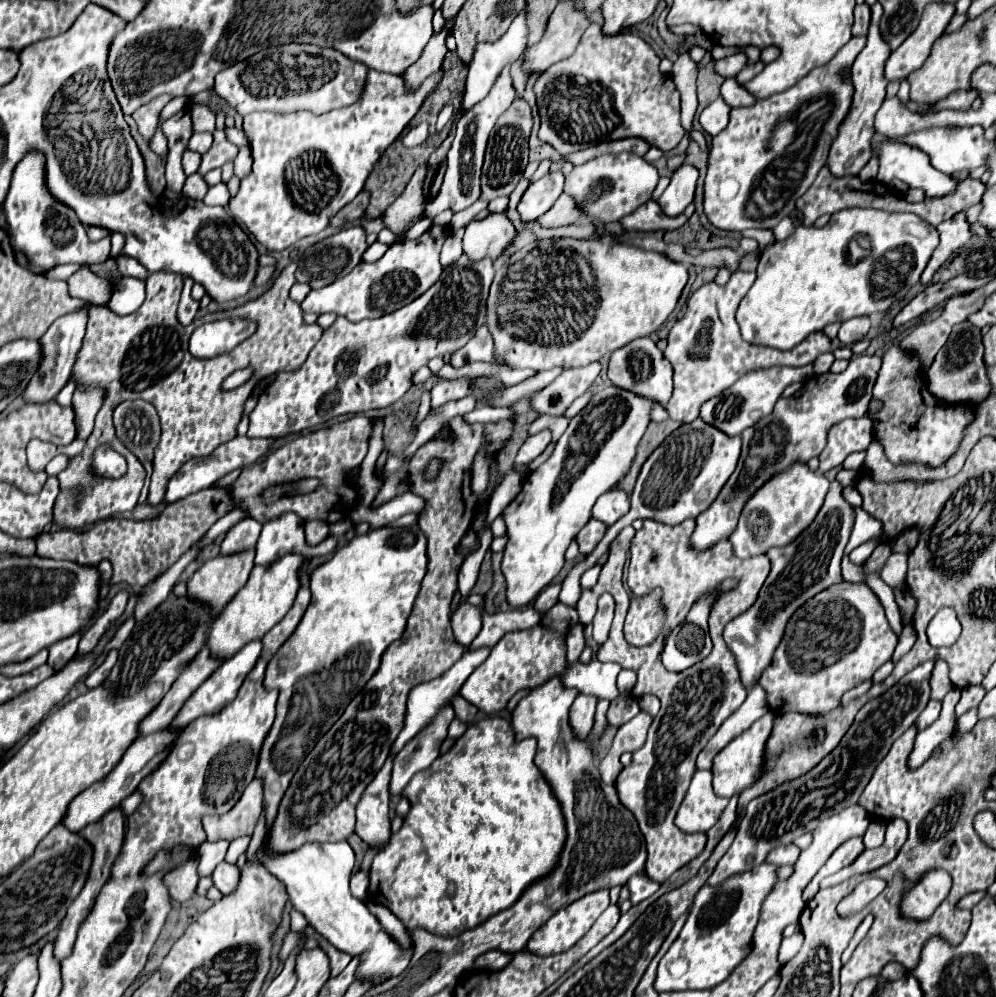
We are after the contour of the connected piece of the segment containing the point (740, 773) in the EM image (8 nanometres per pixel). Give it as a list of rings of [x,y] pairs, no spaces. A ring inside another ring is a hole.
[[[765,714],[761,720],[757,720],[749,730],[745,730],[741,736],[733,738],[717,756],[713,762],[713,790],[717,796],[731,798],[735,794],[741,794],[747,786],[751,786],[763,766],[763,750],[765,750],[765,740],[771,734],[773,726],[773,714]]]

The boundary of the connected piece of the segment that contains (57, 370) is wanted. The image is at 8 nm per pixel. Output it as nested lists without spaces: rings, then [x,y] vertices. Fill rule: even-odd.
[[[89,302],[79,310],[79,312],[71,312],[65,314],[61,318],[57,318],[49,330],[43,334],[41,348],[43,348],[43,360],[39,364],[39,372],[35,372],[35,376],[31,378],[23,398],[27,402],[49,402],[51,398],[55,398],[59,394],[59,390],[63,388],[63,384],[67,384],[71,372],[73,372],[73,364],[77,360],[83,336],[85,336],[85,326],[87,326],[87,310],[89,310]]]

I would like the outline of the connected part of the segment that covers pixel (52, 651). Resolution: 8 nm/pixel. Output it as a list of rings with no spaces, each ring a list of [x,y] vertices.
[[[75,632],[75,636],[69,636],[67,640],[59,640],[49,648],[49,660],[47,664],[51,668],[63,668],[77,652],[77,644],[81,640],[83,632]]]

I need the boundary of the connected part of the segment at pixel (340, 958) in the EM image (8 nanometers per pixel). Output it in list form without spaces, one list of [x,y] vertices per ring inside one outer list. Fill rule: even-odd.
[[[327,942],[327,944],[321,944],[321,948],[329,954],[329,960],[331,960],[331,976],[337,976],[349,962],[351,962],[351,956],[339,952],[339,950],[333,950],[333,946]]]

